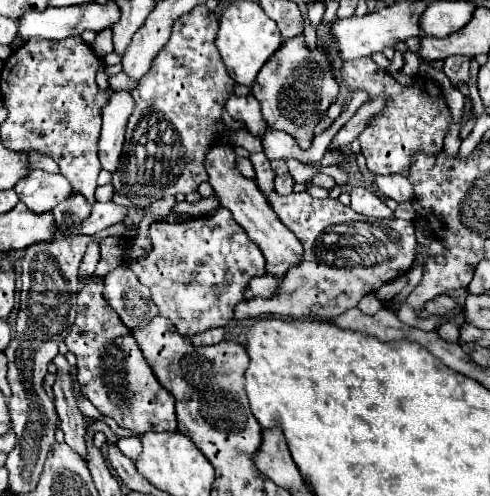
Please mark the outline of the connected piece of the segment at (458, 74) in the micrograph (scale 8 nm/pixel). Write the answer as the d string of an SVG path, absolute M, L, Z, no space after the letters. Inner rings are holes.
M452 56L444 60L444 74L450 78L454 86L470 82L470 58L468 56Z

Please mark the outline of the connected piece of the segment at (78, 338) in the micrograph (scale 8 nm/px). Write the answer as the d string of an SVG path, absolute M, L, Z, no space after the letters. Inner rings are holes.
M90 276L88 284L78 290L76 320L66 336L66 346L78 358L78 382L82 394L98 408L102 416L116 420L120 428L132 432L164 432L176 430L174 396L154 378L150 364L142 356L134 336L110 310L102 296L104 282Z

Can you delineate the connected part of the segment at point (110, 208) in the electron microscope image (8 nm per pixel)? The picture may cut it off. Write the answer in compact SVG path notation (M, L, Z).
M96 202L92 206L92 212L90 216L82 222L82 226L78 226L78 230L62 230L62 226L54 224L54 232L60 232L60 234L88 234L88 236L94 236L96 232L116 224L116 222L122 222L124 216L128 214L128 210L124 206L118 206L114 202Z

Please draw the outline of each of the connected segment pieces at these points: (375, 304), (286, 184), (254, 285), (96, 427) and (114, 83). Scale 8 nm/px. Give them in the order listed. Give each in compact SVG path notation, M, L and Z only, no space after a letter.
M368 294L366 298L362 298L362 302L358 302L358 310L368 314L368 316L376 314L380 308L382 308L382 302L374 294Z
M288 173L283 176L276 175L274 184L278 194L282 196L286 196L293 192L293 186L295 182L292 176Z
M260 276L260 278L252 278L248 282L248 288L246 288L246 294L244 298L270 298L272 294L276 294L278 290L278 280L274 276Z
M97 420L96 422L94 422L94 424L89 426L88 431L90 432L90 434L92 434L92 436L97 432L103 432L106 435L108 441L112 442L113 444L116 444L118 441L113 431L104 421Z
M124 72L109 77L108 82L113 90L130 90L135 88L137 84L137 82L131 80Z

